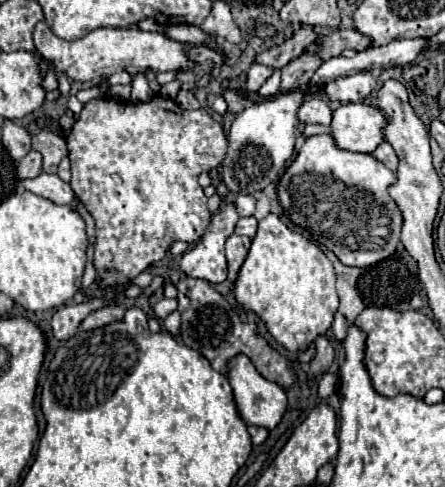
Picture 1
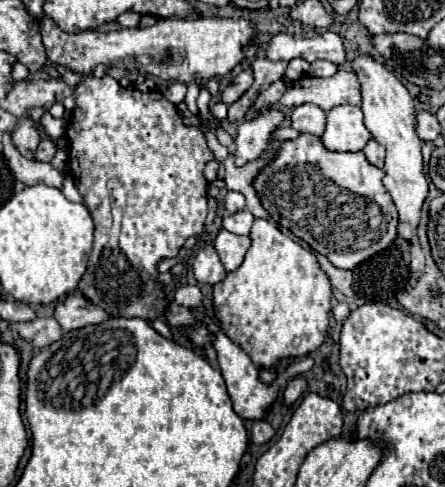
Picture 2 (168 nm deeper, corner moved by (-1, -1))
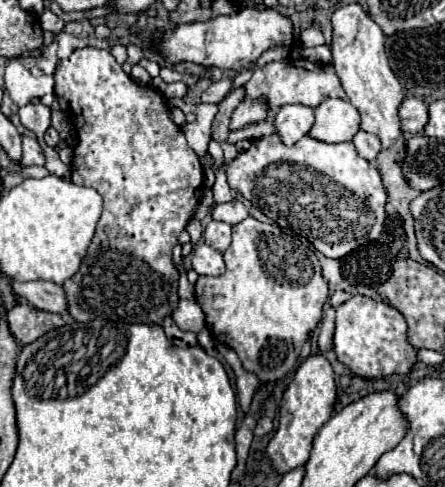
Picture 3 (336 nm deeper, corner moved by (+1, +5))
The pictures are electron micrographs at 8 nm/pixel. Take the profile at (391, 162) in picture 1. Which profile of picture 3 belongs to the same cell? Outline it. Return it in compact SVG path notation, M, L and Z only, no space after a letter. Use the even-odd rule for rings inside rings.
M357 131L353 137L353 145L355 145L357 153L367 161L373 161L377 157L377 153L381 151L379 137L373 133L367 133L367 131Z

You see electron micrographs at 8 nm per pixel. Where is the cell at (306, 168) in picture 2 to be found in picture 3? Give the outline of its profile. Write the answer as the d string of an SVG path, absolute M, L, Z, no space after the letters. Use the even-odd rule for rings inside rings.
M277 135L261 137L233 159L227 181L285 233L305 237L325 257L341 259L383 231L387 191L377 167L359 157L351 141L331 145L305 135L293 147L285 147Z

